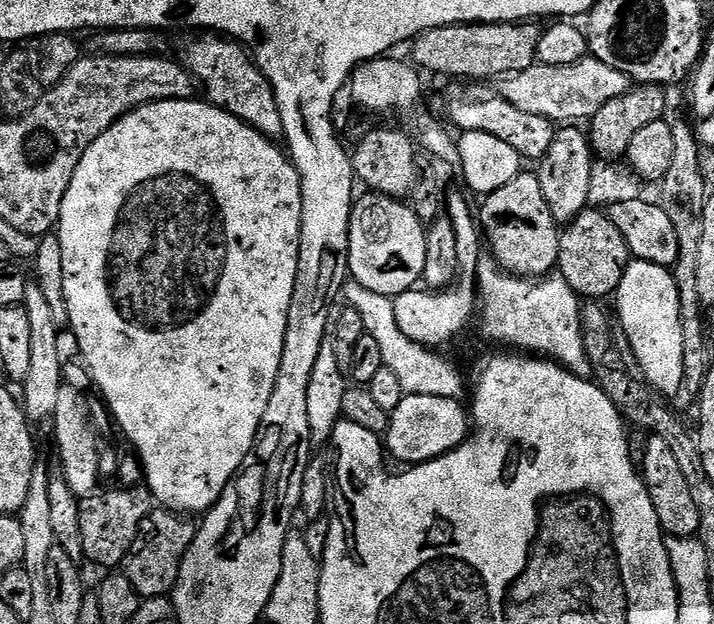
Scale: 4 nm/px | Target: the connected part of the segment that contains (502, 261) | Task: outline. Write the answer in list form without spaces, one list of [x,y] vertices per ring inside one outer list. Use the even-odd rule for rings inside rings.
[[[521,170],[506,186],[501,186],[485,195],[484,205],[478,208],[478,223],[482,229],[483,239],[490,247],[490,254],[510,274],[525,278],[544,278],[556,268],[558,262],[558,246],[561,229],[554,214],[550,214],[550,206],[546,206],[546,197],[542,194],[542,182],[538,182],[535,171]]]

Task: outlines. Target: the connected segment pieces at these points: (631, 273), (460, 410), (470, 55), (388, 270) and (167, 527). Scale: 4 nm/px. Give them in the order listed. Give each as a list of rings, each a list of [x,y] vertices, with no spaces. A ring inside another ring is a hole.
[[[633,259],[614,294],[620,324],[628,335],[628,344],[645,372],[647,383],[657,393],[672,396],[684,384],[686,371],[683,354],[683,322],[679,290],[673,273],[654,262]]]
[[[405,394],[402,402],[398,402],[398,406],[388,417],[387,455],[401,460],[404,466],[415,466],[453,452],[470,435],[470,412],[460,403],[459,399],[438,398],[430,394]]]
[[[536,22],[503,24],[447,24],[421,32],[411,41],[410,60],[417,69],[436,76],[457,76],[460,80],[492,80],[513,76],[537,63],[536,51],[541,26]]]
[[[364,195],[368,196],[359,197],[352,206],[348,271],[366,290],[397,298],[421,283],[426,266],[426,228],[403,199]]]
[[[156,506],[142,522],[136,547],[129,552],[122,565],[123,576],[130,578],[130,586],[134,586],[140,597],[168,596],[175,589],[184,555],[196,537],[197,525],[188,520],[191,519],[187,515]]]

